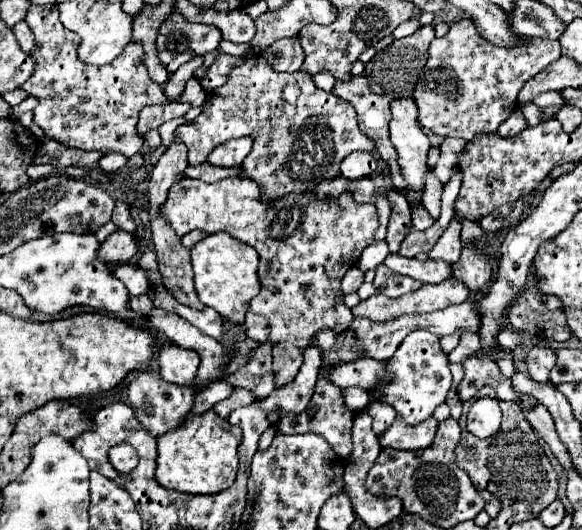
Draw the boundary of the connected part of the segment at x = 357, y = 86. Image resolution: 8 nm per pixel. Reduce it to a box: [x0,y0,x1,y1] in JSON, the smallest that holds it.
[333,76,403,188]

